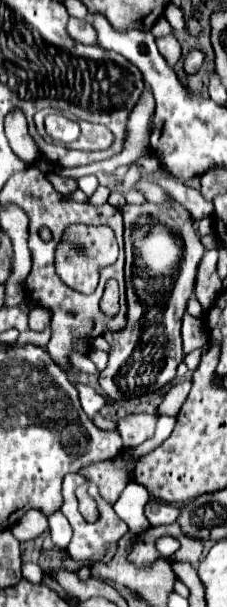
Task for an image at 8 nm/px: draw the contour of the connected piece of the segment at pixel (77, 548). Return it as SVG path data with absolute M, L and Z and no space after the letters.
M76 473L66 475L66 479L64 479L64 483L62 483L64 505L62 505L60 511L66 515L66 519L68 519L70 525L72 525L72 531L74 531L74 537L72 537L72 541L70 541L70 545L68 545L68 553L70 553L70 557L76 559L76 561L78 561L78 559L98 559L98 557L102 555L106 543L116 543L120 537L124 537L129 531L128 525L114 513L112 505L106 503L106 501L100 497L100 493L98 493L98 489L96 489L94 483L88 485L88 493L90 493L90 497L96 501L96 505L98 505L98 519L96 519L94 523L86 523L86 521L84 521L84 517L82 517L80 511L78 511L78 499L76 499L76 487L80 487L82 483L84 483L84 479L82 479L80 475L76 475Z

